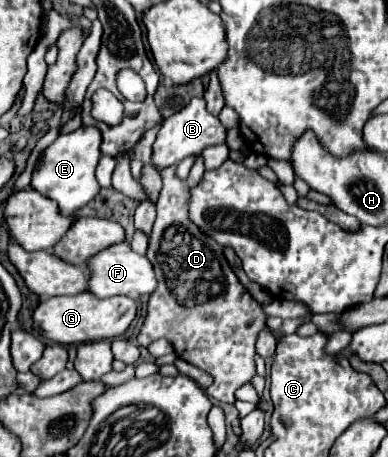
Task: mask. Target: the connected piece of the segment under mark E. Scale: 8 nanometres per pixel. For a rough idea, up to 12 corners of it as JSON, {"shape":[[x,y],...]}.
{"shape":[[79,127],[45,151],[31,187],[75,217],[97,193],[101,133]]}

